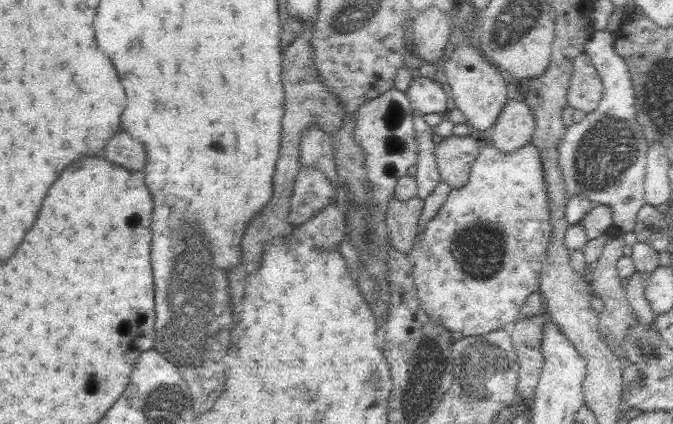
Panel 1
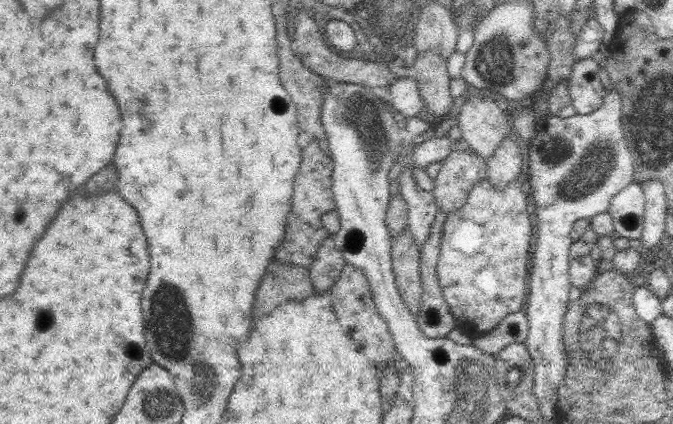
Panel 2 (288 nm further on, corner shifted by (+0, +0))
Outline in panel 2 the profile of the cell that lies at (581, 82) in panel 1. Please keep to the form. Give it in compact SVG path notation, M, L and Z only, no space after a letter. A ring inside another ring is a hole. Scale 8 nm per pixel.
M597 58L575 62L569 76L569 96L571 106L577 114L591 114L595 112L605 98L605 90L599 82L599 66Z

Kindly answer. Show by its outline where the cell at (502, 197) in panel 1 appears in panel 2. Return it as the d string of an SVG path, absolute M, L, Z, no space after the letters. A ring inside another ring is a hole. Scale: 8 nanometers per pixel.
M519 178L499 190L489 180L477 182L465 206L445 218L435 276L441 294L455 316L455 328L469 338L491 332L507 314L519 312L527 298L527 260L531 260L533 224Z

